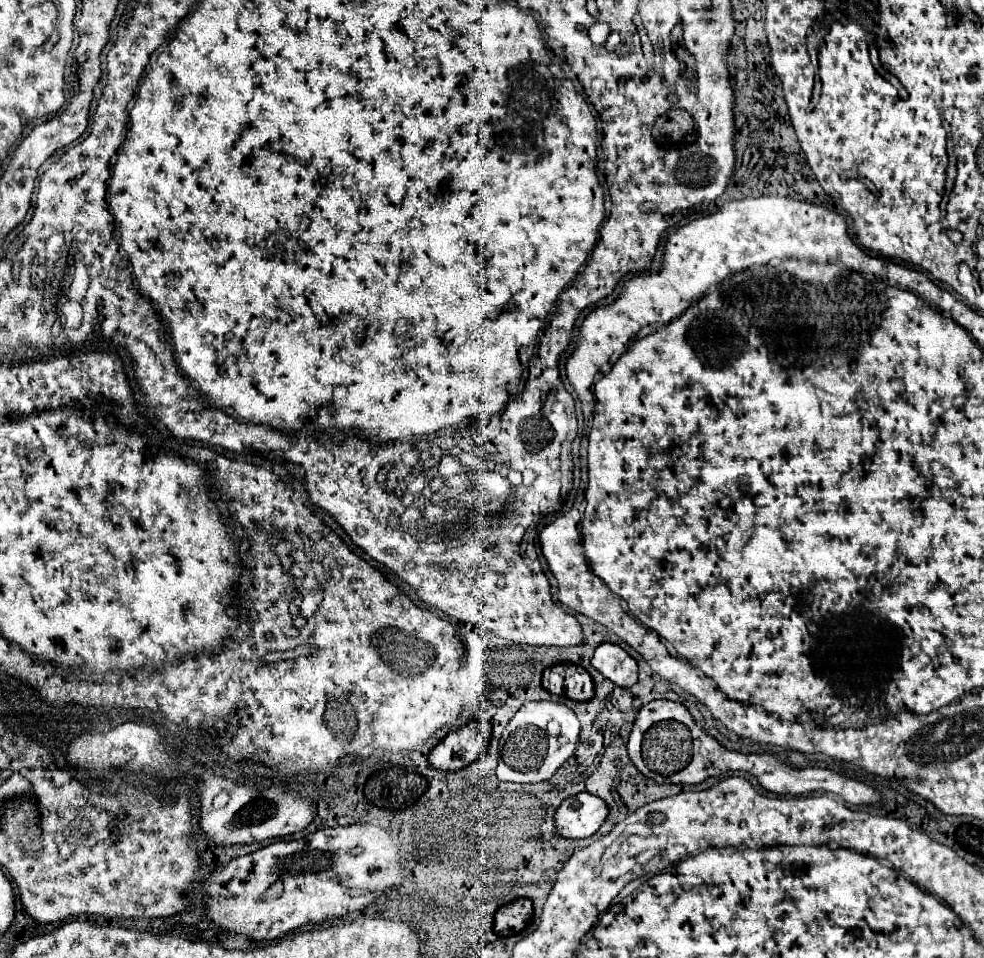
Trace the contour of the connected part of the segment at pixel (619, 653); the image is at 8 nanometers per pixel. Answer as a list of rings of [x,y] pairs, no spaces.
[[[601,643],[595,649],[591,665],[619,687],[631,687],[637,683],[637,675],[639,675],[637,663],[619,645]]]

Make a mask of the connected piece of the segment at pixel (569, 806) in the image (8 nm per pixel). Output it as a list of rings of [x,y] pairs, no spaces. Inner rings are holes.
[[[579,793],[565,799],[553,815],[557,835],[565,839],[591,837],[605,821],[609,809],[597,795]]]

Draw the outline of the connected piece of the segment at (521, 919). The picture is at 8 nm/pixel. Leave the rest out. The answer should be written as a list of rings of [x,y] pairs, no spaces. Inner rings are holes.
[[[517,899],[517,901],[511,901],[511,903],[501,905],[497,909],[495,921],[493,921],[493,929],[501,937],[517,935],[529,925],[531,917],[533,917],[531,901],[529,899]]]

